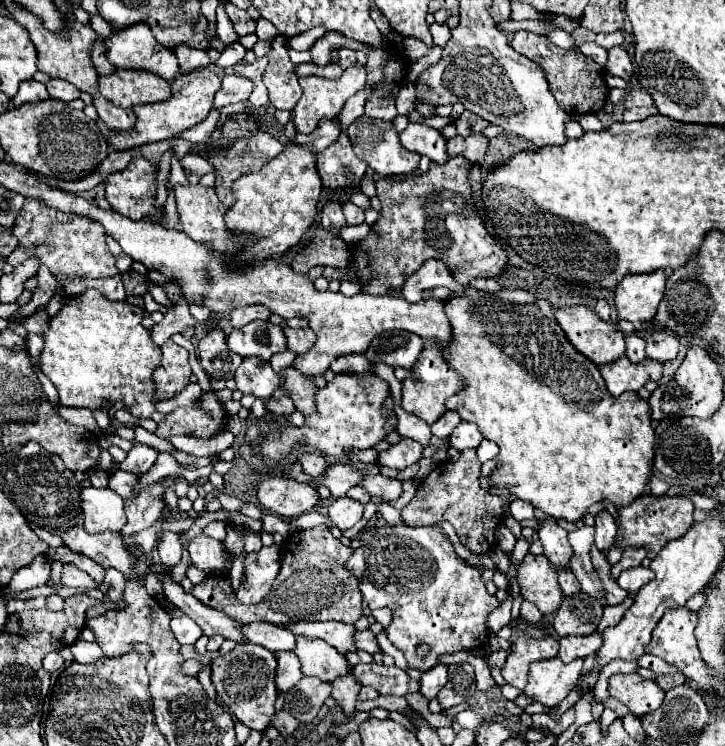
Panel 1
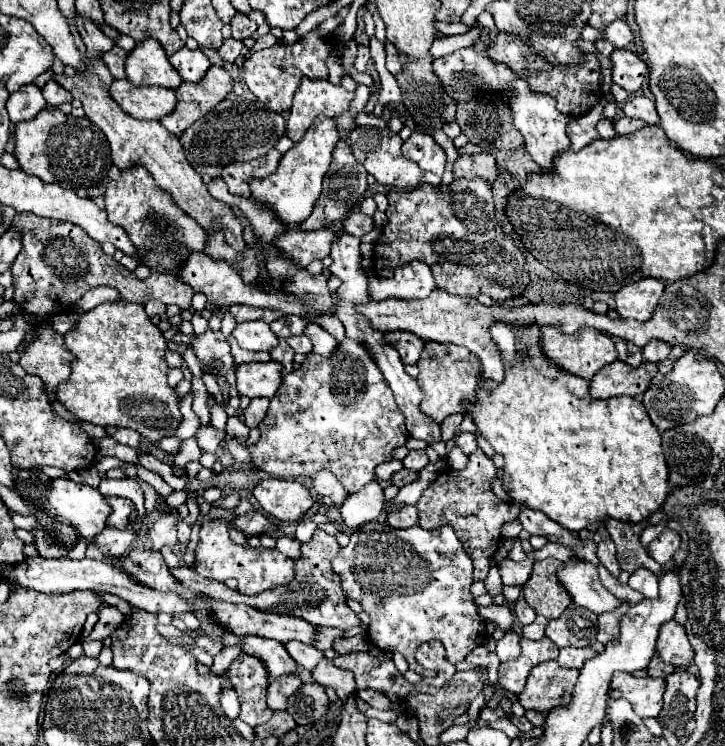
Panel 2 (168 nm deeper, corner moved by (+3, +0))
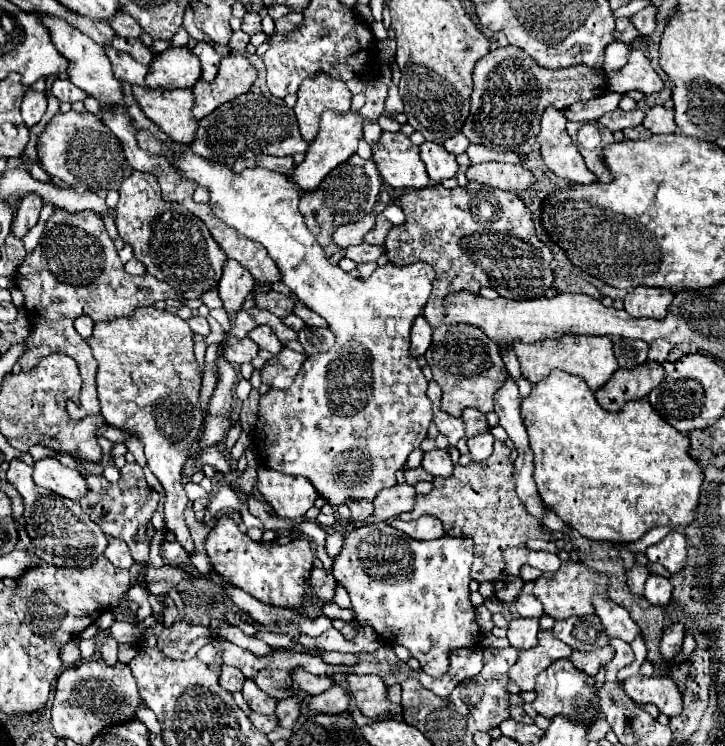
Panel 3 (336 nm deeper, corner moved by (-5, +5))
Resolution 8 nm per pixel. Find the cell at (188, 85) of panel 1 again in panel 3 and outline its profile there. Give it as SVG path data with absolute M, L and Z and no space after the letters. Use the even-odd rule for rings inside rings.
M240 54L222 58L218 76L212 82L198 80L192 86L192 94L194 94L192 116L196 120L202 120L220 104L234 100L240 94L246 94L254 78L256 78L256 68L250 64L248 58Z

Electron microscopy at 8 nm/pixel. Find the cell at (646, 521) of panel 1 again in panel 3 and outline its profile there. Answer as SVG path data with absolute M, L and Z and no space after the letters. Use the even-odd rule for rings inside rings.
M672 530L660 544L646 550L650 562L660 562L668 572L678 572L686 564L686 538L684 534Z

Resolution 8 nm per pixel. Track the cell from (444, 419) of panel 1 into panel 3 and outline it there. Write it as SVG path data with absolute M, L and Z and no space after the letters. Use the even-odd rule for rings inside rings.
M466 408L462 412L462 420L466 426L466 438L476 436L476 432L486 432L488 424L486 424L486 416L482 412L478 412L476 408Z

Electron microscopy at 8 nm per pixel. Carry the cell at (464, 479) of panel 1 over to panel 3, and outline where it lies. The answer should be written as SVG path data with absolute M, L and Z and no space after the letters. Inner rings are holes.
M494 442L494 452L482 462L470 462L466 466L456 464L452 476L434 478L434 490L428 494L418 494L416 504L410 512L400 514L402 520L414 520L422 514L436 516L446 534L470 536L474 540L474 564L472 580L488 582L496 580L504 570L502 550L508 546L518 546L532 538L544 538L540 532L540 522L532 520L514 492L514 468L510 460L510 450L504 442Z

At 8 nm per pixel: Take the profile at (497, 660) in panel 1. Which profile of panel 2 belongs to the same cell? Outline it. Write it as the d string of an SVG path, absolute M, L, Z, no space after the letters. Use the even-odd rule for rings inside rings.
M506 631L496 643L496 655L500 661L512 661L520 655L520 635L516 631Z

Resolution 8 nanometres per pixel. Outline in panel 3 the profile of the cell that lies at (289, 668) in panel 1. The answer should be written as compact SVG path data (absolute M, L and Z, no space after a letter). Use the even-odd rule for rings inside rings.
M294 692L294 696L278 700L276 706L276 716L280 720L282 728L293 730L297 724L298 716L300 716L300 702L304 700L304 692Z

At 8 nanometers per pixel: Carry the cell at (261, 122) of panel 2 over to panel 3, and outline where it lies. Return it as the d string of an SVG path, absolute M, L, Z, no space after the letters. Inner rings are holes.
M254 92L242 94L202 118L196 130L196 140L192 142L192 152L212 162L224 162L228 168L232 168L238 158L256 158L262 154L290 156L296 152L306 152L306 148L308 142L300 136L294 110L280 98Z

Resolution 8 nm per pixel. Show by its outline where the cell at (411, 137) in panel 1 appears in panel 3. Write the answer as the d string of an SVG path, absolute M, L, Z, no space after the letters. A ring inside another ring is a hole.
M436 142L420 144L420 158L426 164L430 180L440 182L444 178L456 176L456 170L458 170L456 156L448 152L442 144L436 144Z

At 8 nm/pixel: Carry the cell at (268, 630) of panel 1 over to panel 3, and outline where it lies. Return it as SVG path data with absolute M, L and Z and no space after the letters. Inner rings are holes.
M318 650L318 656L328 662L328 664L354 664L356 656L354 654L342 654L342 652L328 652L328 650Z

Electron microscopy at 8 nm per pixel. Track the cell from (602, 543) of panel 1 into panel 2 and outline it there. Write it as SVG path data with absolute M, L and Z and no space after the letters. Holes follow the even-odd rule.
M606 539L606 541L602 541L602 543L598 545L596 555L598 555L598 561L608 569L610 575L618 577L618 575L622 573L620 563L618 563L618 559L616 559L616 547L614 547L614 543L612 543L610 539Z

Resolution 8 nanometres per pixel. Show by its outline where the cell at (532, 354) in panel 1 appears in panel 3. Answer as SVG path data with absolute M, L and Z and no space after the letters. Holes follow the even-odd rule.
M554 370L520 404L534 454L534 480L544 506L590 540L634 542L652 526L688 526L704 480L688 456L688 438L674 430L648 400L630 400L620 412L604 410L588 384Z

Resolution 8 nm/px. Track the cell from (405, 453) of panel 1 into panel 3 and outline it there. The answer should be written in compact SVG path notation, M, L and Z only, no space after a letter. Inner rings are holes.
M430 450L422 458L422 468L432 476L450 476L454 466L446 450Z

